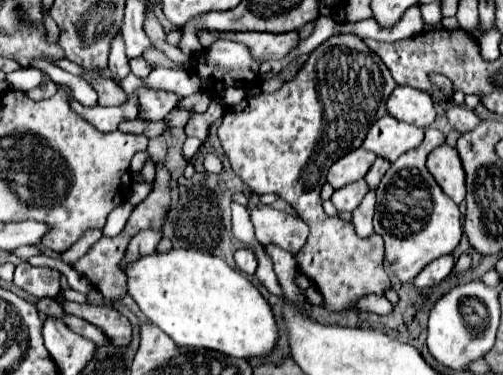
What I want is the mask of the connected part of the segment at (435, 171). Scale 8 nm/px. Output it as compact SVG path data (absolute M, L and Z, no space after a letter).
M441 145L433 149L427 159L427 169L435 177L443 193L449 195L457 205L465 199L465 193L467 193L465 171L455 147Z

